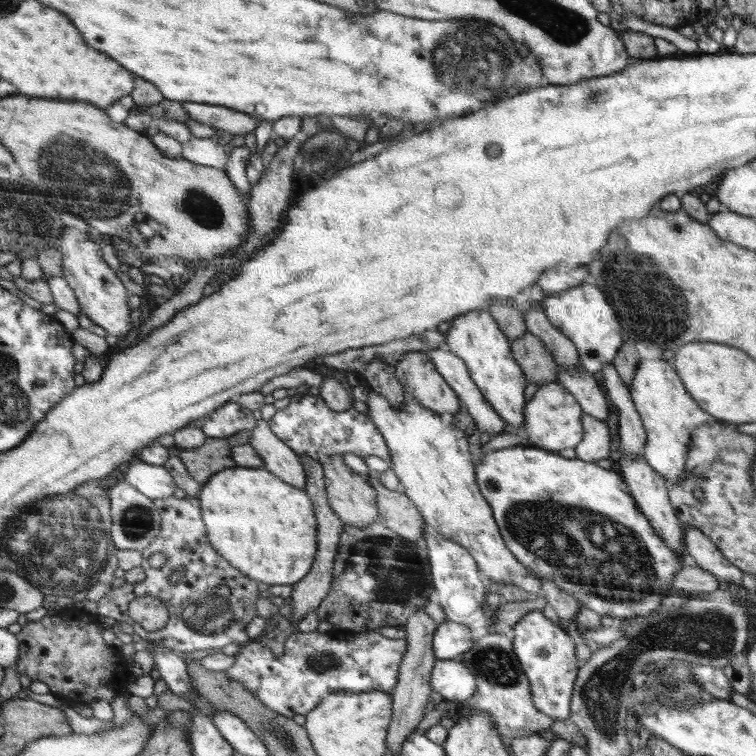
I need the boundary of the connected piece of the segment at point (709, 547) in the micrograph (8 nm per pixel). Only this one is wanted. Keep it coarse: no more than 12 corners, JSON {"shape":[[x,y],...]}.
{"shape":[[684,527],[684,545],[716,580],[742,587],[743,572],[699,528]]}

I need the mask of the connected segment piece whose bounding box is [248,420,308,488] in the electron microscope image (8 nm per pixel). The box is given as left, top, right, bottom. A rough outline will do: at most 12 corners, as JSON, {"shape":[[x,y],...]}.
{"shape":[[261,420],[248,443],[263,466],[296,488],[308,485],[300,456]]}

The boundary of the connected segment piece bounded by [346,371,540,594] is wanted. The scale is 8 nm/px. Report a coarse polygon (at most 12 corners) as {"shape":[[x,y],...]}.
{"shape":[[365,378],[367,416],[425,530],[537,593],[481,492],[469,436]]}

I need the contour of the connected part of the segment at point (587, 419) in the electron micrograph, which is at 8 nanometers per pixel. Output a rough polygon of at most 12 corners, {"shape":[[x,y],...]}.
{"shape":[[583,414],[585,434],[574,447],[580,460],[610,454],[610,431],[599,418]]}

